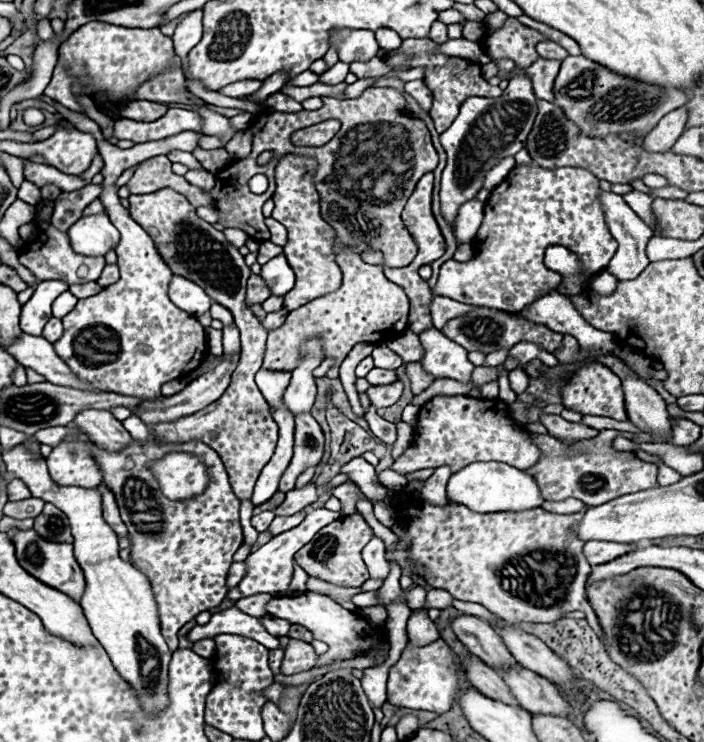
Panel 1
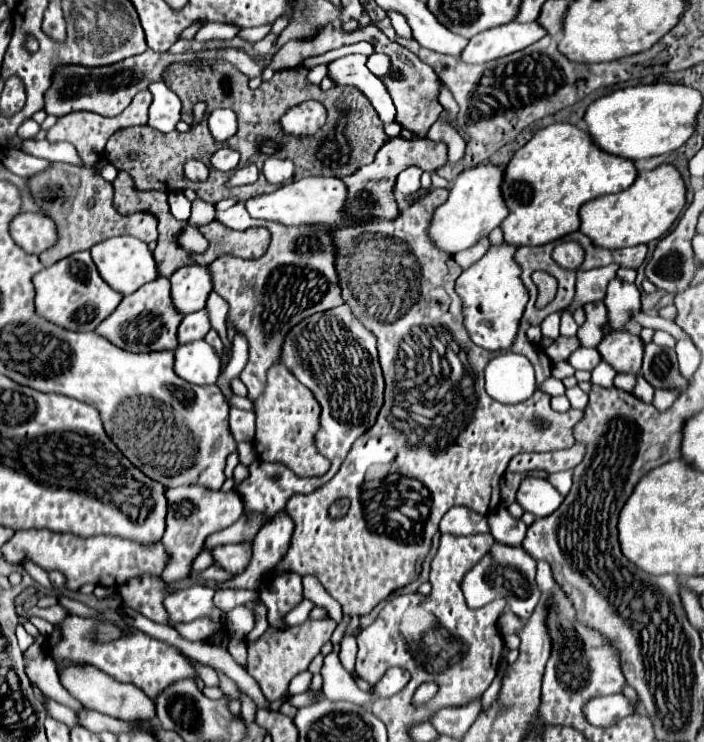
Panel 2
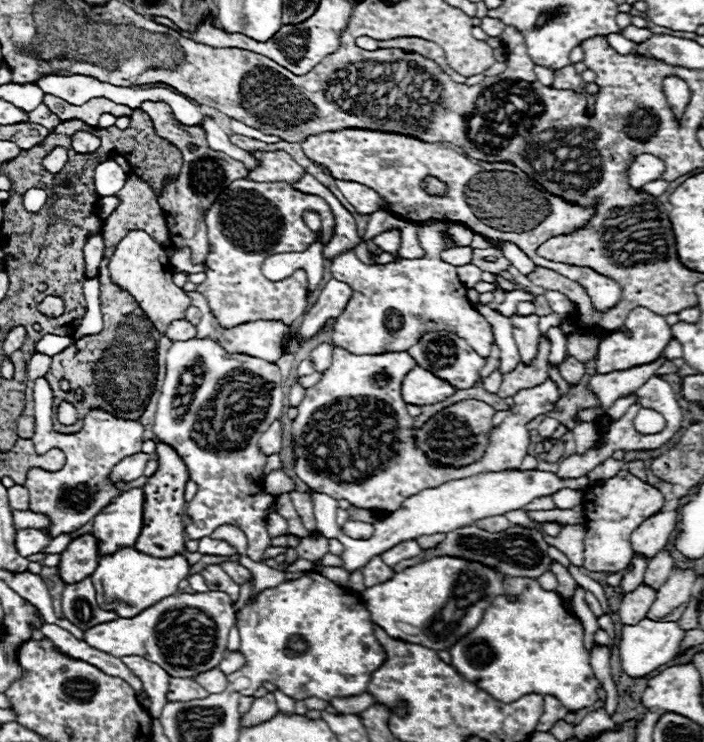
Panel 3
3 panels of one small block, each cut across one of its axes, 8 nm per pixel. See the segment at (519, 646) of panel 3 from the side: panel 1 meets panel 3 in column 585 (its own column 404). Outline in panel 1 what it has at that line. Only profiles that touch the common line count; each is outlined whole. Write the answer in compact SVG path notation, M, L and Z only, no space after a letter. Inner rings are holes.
M440 638L430 642L428 646L406 644L400 660L388 670L388 702L392 706L446 714L456 702L460 690L462 676L458 656Z

